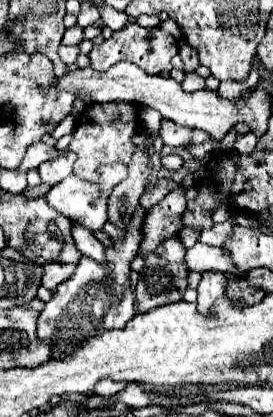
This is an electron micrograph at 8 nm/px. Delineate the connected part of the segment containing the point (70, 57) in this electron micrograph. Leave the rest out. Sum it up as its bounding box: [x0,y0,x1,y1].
[59,45,80,64]

